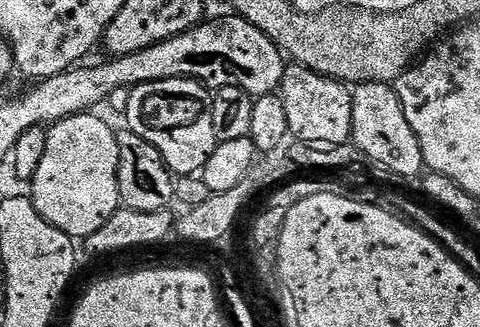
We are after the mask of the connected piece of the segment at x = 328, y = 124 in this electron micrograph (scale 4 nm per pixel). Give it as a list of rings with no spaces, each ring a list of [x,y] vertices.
[[[298,63],[284,68],[281,96],[285,103],[285,115],[289,118],[289,134],[296,141],[308,141],[310,145],[345,145],[351,141],[353,127],[352,90],[342,81],[306,69]]]

